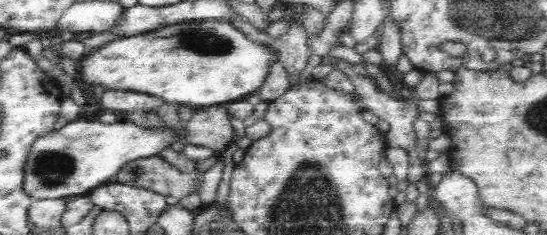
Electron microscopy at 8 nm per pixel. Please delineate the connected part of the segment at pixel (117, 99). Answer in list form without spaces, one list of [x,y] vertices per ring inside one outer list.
[[[105,90],[101,102],[106,110],[113,110],[119,117],[124,116],[128,111],[154,111],[157,106],[165,103],[158,96],[128,92],[128,90]]]

